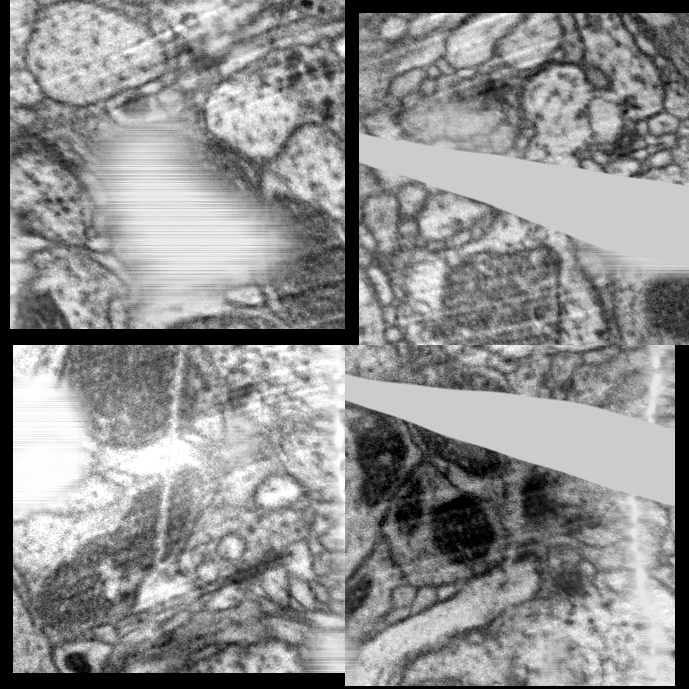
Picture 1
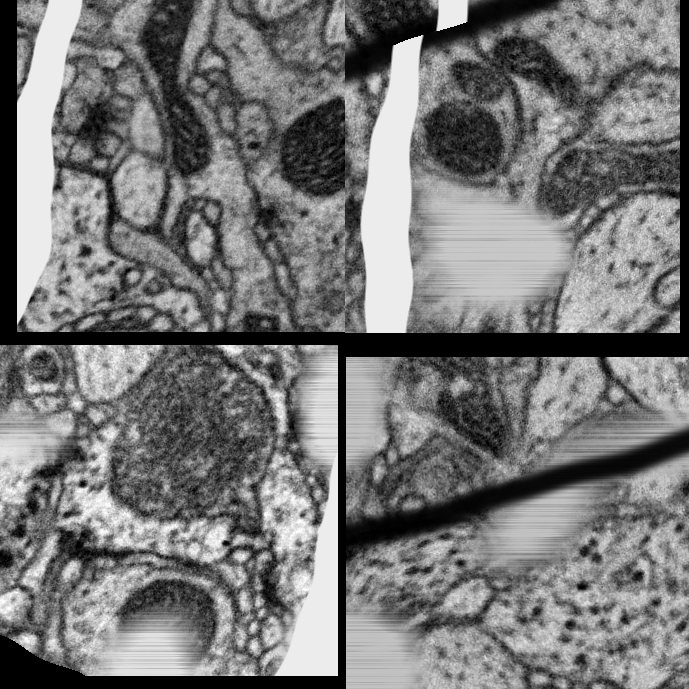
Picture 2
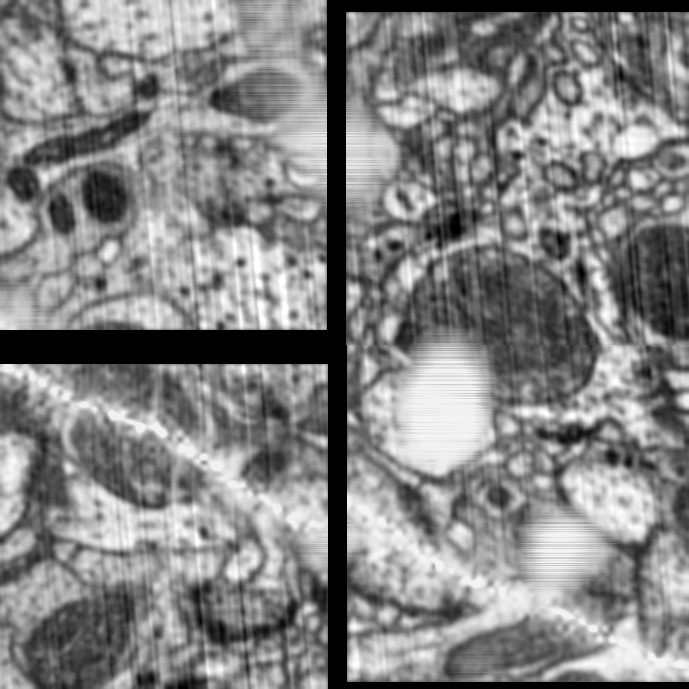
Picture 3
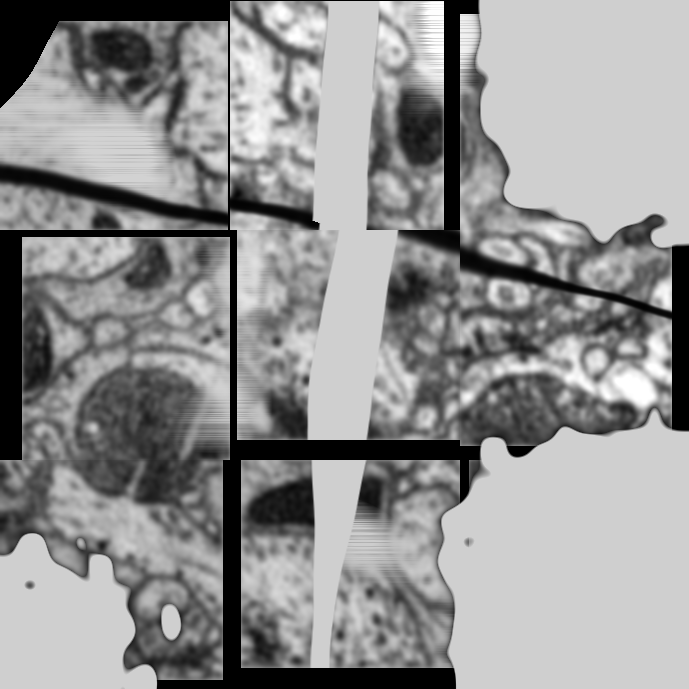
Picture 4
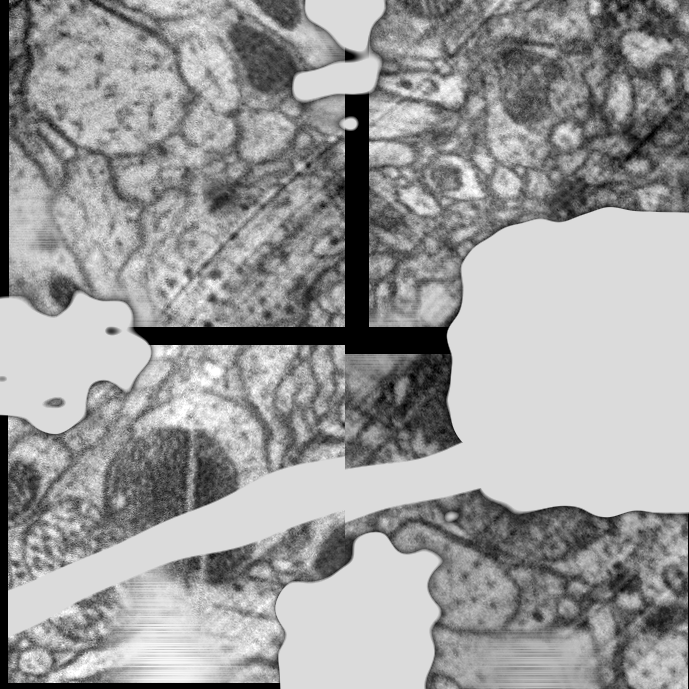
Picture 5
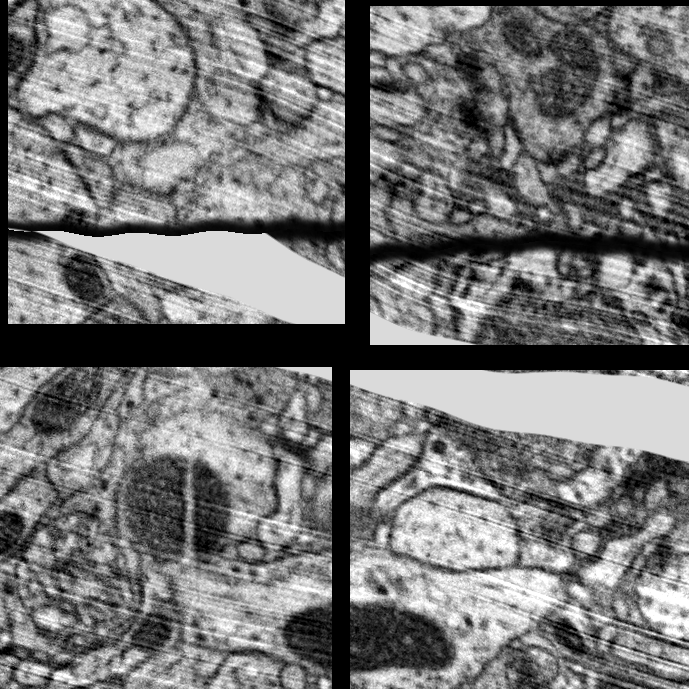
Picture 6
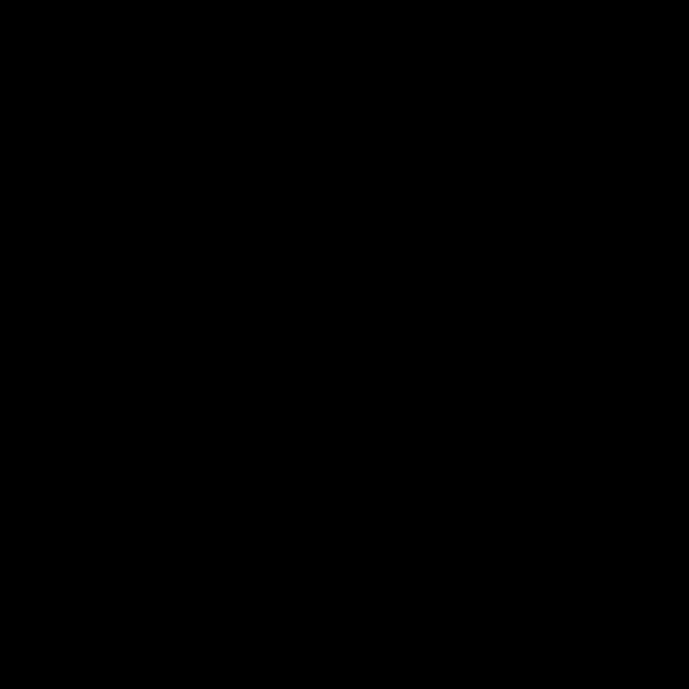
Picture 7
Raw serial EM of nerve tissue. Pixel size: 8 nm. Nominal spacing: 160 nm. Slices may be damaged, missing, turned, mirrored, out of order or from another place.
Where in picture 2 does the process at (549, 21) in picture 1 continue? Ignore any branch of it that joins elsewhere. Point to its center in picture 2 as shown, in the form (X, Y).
(137, 190)

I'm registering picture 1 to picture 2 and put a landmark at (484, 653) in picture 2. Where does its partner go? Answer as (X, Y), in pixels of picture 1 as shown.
(40, 52)

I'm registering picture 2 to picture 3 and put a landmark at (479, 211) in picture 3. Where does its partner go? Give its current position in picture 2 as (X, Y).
(306, 469)

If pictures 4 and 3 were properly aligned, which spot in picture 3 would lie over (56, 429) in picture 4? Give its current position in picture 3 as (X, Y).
(56, 457)

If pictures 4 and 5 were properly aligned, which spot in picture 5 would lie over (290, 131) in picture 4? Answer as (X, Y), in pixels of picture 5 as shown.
(198, 94)

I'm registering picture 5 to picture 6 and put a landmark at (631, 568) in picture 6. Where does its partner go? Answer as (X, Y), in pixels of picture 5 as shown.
(625, 639)

